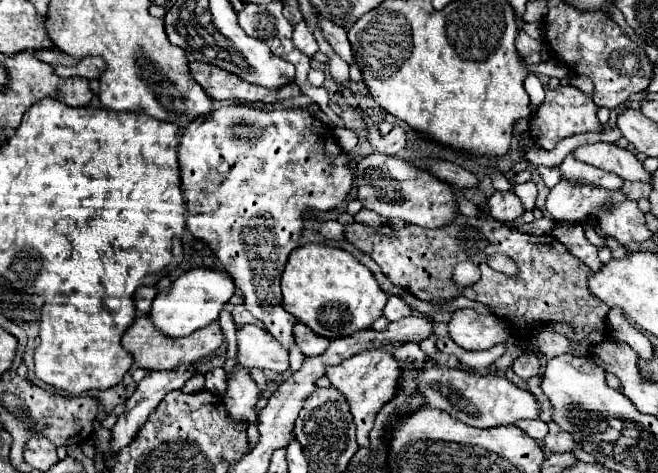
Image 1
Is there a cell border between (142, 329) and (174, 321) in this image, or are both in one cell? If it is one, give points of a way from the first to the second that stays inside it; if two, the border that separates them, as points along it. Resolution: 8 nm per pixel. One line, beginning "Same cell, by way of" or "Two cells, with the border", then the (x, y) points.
Two cells, with the border (147, 315), (152, 324), (158, 329), (158, 332), (173, 339), (189, 336), (196, 332), (196, 330), (200, 330), (200, 328), (217, 323)

